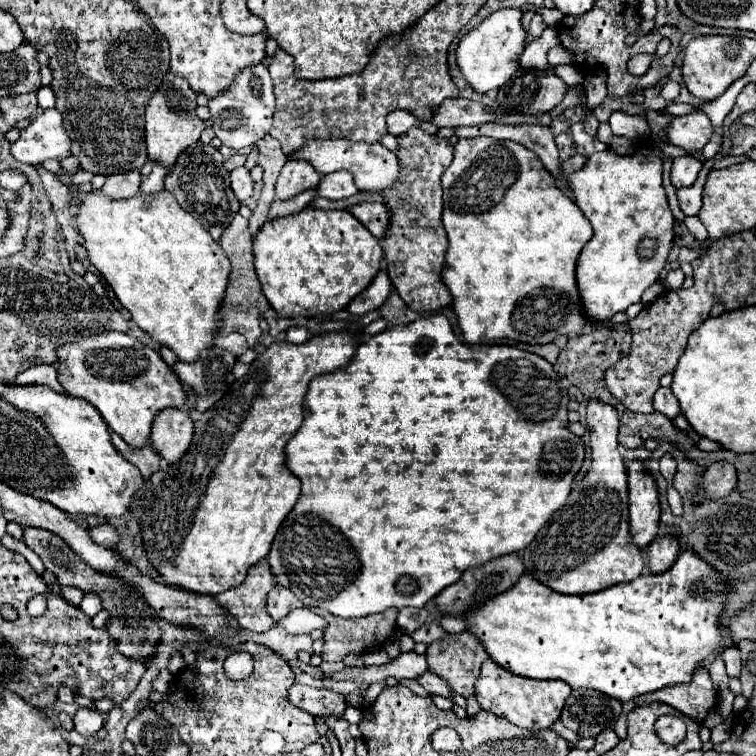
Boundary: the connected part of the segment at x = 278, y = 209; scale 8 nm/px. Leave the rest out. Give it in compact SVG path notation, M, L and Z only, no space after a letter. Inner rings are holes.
M309 189L309 191L301 193L301 195L297 195L295 199L291 199L291 201L279 201L279 199L275 199L275 201L271 203L271 209L269 209L267 217L269 217L269 221L271 221L271 219L277 219L277 217L285 217L285 215L299 213L301 209L305 209L305 205L309 205L309 201L311 201L313 197L317 197L315 189Z

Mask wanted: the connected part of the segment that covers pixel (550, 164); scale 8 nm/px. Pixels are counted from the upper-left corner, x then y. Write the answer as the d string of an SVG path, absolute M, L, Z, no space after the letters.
M485 123L485 125L471 125L471 127L457 127L455 135L461 137L493 137L493 139L511 139L527 149L531 149L549 173L555 177L559 175L559 155L557 145L553 141L553 133L545 125L501 125L501 123Z

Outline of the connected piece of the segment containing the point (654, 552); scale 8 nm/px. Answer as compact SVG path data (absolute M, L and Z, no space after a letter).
M673 535L657 537L653 543L649 543L647 555L649 555L649 569L651 569L651 573L667 571L675 563L675 559L679 555L679 541L677 541L677 537L673 537Z

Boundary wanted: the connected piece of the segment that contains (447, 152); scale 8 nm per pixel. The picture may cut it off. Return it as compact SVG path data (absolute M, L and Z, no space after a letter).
M409 129L397 137L397 159L401 159L401 179L389 191L383 191L389 207L389 233L381 239L387 275L405 305L417 313L437 311L451 303L451 293L441 281L447 233L441 223L441 175L453 159L453 147L447 139L429 135L423 129Z

